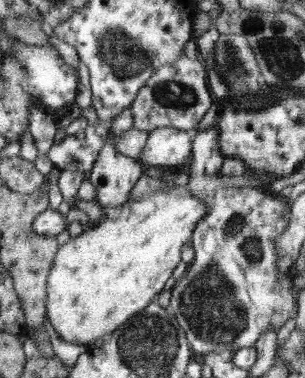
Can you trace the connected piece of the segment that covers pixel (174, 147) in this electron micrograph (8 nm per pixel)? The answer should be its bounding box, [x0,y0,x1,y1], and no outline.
[139,127,193,166]

